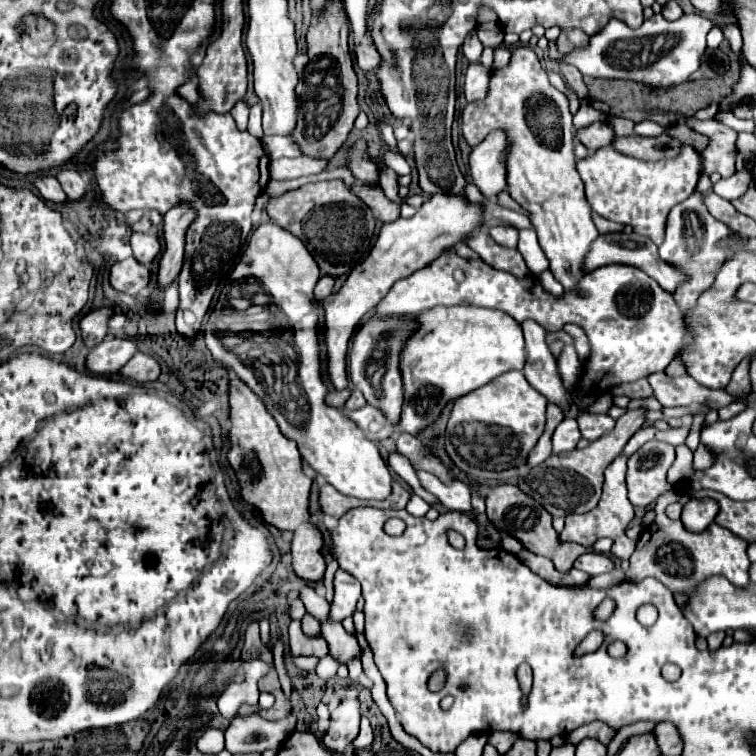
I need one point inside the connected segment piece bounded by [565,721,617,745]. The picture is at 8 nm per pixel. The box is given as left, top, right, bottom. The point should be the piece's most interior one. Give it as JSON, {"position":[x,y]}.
{"position":[599,730]}

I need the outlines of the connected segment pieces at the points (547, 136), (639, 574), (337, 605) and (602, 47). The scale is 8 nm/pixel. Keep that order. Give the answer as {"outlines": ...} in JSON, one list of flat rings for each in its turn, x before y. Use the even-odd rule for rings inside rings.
{"outlines":[[[519,45,511,51,511,63,505,69,493,71,491,73,491,83,489,83,489,95,483,101,469,103,463,109,463,137,465,141,475,147,479,145,485,135,497,127,505,129,509,135,509,151,507,151,507,189,511,197,529,213,529,221,537,231,539,245,543,247,549,263,551,263,551,273,559,283,563,285,565,291,577,289,577,281,585,275,585,269,581,269,581,261,585,259,585,253,589,251,589,245,597,239,599,231,591,219,591,205,585,197,583,191,583,181,575,169,577,157,573,153,575,147,575,137,573,137,573,117,569,113,569,103,567,97,555,89,549,83,547,71,539,65,537,55,529,45]],[[674,490,659,496,655,505,655,521,643,529,635,553,629,559,631,565,625,571,625,577,629,581,643,581,645,577,653,577,675,593,689,593,689,589,695,589,701,581,713,575,727,577,735,587,747,587,751,583,747,543,717,523,711,523,703,533,685,531,681,521,673,521,665,515,668,504,678,499,679,494]],[[337,569,333,586,334,599,333,605,331,605,331,619,343,621,347,615,353,615,355,603,361,597,361,585,351,573,345,573,343,569]],[[655,13,639,29,629,29,623,21,611,19,603,31,589,39,587,49,577,49,569,55,561,55,557,43,549,43,549,55,553,61,567,61,575,65,583,75,603,79,633,79,651,87,671,87,687,81,702,63,707,49,705,37,715,23,703,15,689,13,677,21,667,21,661,13]]]}

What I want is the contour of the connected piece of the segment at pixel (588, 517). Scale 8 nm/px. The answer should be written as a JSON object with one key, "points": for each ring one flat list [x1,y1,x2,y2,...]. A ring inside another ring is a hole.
{"points":[[619,455,605,469,603,495,601,495,601,501,599,501,599,505,595,509,591,509,587,513,581,513,581,515,573,513,573,515,565,517,565,529,559,535,559,539,563,543,573,541,573,543,581,543,581,545,589,547,589,545,593,545,601,537,615,537,615,535,619,535,619,533,623,533,627,529,627,525,635,517,635,509,633,509,633,505,627,499,627,487,625,487,625,469,627,467,625,467,625,463,627,463,627,457,625,455]]}

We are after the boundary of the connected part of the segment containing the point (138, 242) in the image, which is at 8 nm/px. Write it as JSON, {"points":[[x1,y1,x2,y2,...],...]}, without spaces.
{"points":[[133,233,131,235,131,247,133,247,135,259,143,265,151,265,161,255,161,243,159,243,157,235]]}

